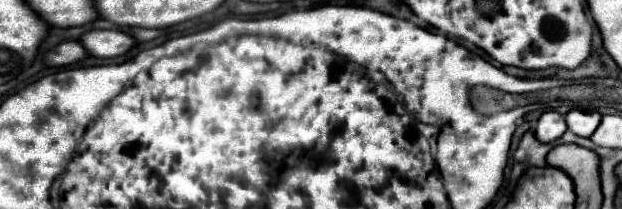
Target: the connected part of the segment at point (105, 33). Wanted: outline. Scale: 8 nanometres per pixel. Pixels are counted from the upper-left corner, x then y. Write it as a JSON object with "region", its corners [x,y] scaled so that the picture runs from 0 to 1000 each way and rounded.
{"region":[[[148,144],[138,153],[129,201],[135,201],[138,239],[145,239],[154,278],[186,278],[222,211],[215,172],[196,144]]]}

